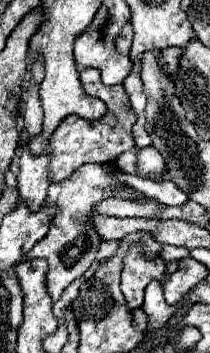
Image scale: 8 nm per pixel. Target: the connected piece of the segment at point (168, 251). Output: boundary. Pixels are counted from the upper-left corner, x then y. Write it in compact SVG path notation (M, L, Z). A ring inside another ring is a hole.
M162 246L162 258L166 260L182 260L188 258L190 250L188 248L174 248L174 246Z

